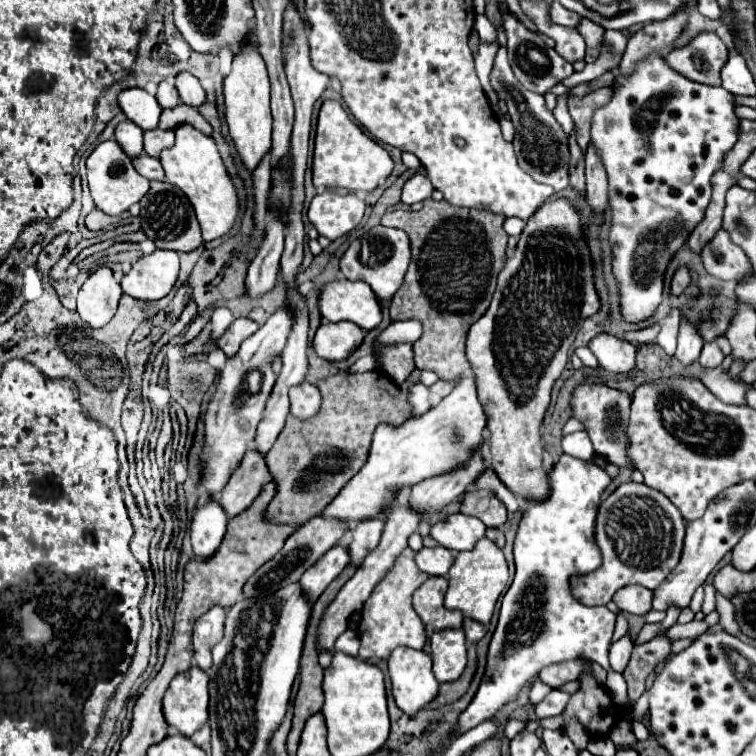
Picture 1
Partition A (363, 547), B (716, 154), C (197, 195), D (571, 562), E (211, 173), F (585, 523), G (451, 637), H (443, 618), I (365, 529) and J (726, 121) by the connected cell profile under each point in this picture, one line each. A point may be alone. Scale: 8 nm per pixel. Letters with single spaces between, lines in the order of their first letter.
A I
B J
C E
D F
G
H

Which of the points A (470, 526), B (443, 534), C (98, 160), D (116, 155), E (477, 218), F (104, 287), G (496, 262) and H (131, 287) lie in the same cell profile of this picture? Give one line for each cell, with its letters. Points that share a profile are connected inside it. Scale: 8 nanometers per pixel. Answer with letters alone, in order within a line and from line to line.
A B
C D
E G
F
H

